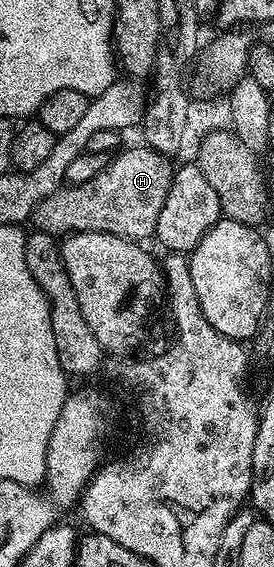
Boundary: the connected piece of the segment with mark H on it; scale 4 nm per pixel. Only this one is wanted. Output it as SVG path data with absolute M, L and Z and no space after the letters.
M138 143L135 149L124 149L109 158L104 171L100 171L94 181L67 184L41 201L32 218L33 228L55 235L111 233L139 243L145 242L145 237L153 238L174 169L166 155L145 143Z

